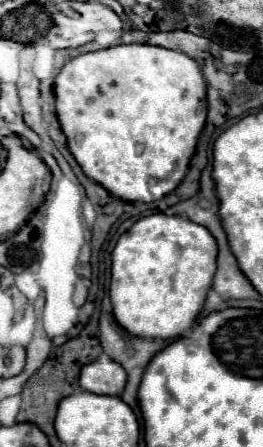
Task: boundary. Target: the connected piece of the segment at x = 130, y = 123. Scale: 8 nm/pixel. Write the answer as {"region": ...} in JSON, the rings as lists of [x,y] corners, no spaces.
{"region":[[[122,44],[122,46],[112,46],[112,48],[104,48],[104,50],[96,50],[96,52],[86,52],[86,54],[80,54],[64,64],[64,68],[60,70],[60,74],[56,78],[54,92],[56,92],[56,116],[60,120],[62,132],[68,138],[68,148],[70,148],[72,156],[80,164],[82,172],[88,178],[102,184],[110,194],[118,196],[124,202],[154,202],[154,200],[160,200],[166,194],[170,194],[182,182],[182,178],[188,170],[190,158],[194,156],[196,142],[198,142],[198,136],[204,128],[206,112],[208,112],[206,82],[202,78],[200,66],[190,56],[186,56],[184,52],[176,52],[176,50],[168,50],[168,48],[160,48],[160,46],[150,46],[150,44],[128,44],[128,46]]]}

